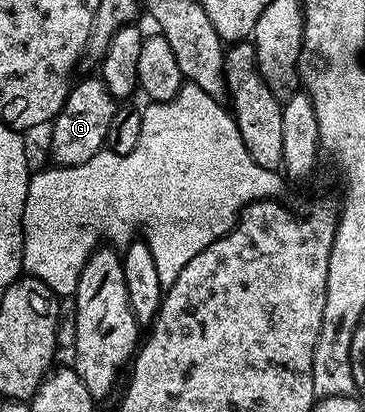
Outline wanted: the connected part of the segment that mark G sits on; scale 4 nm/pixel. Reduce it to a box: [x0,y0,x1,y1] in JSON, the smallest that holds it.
[48,77,117,167]

